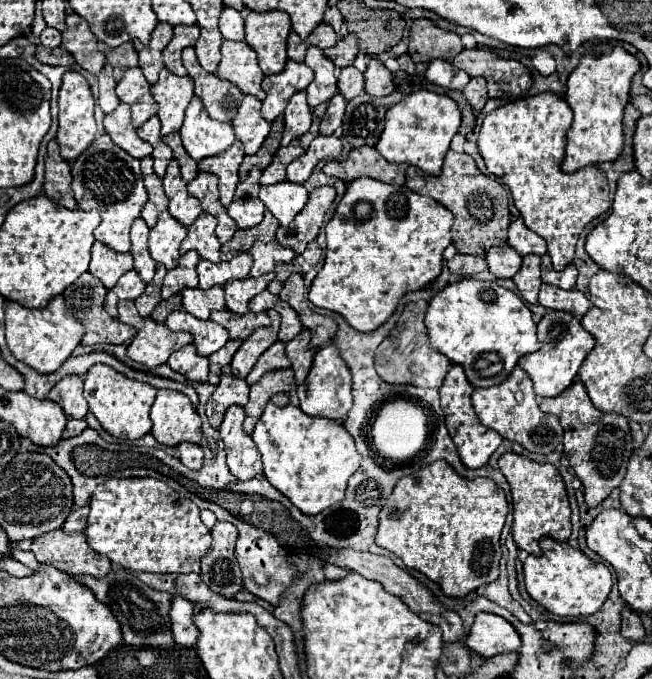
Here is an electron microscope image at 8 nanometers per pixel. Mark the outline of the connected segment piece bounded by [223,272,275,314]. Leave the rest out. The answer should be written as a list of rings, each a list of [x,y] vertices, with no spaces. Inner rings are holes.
[[[275,272],[263,274],[259,278],[245,278],[245,280],[231,280],[225,284],[225,304],[227,310],[233,314],[247,314],[249,312],[249,300],[263,292],[267,284],[275,278]]]

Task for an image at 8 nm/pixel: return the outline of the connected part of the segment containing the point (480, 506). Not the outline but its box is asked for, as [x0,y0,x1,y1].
[375,460,507,598]

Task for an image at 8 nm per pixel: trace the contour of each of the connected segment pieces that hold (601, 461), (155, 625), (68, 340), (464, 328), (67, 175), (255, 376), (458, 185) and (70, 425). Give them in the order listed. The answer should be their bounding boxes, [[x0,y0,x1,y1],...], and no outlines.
[[539,380,631,506],[75,568,175,648],[5,296,85,374],[425,278,541,388],[45,152,77,210],[247,342,291,386],[405,150,509,256],[65,418,87,436]]

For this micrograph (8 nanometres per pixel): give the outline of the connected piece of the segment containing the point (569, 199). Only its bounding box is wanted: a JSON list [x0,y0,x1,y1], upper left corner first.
[479,92,611,270]

